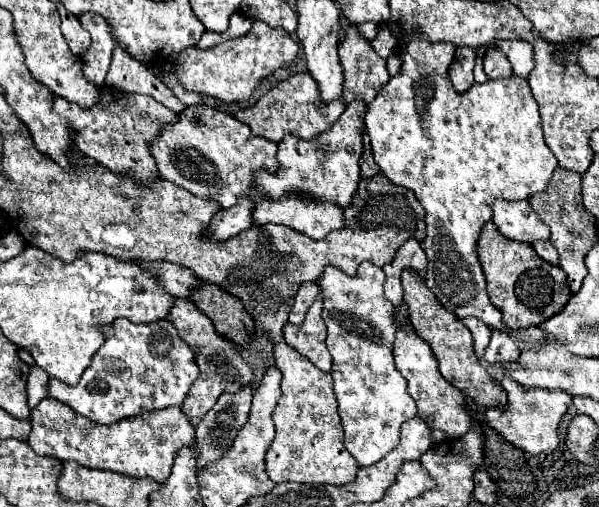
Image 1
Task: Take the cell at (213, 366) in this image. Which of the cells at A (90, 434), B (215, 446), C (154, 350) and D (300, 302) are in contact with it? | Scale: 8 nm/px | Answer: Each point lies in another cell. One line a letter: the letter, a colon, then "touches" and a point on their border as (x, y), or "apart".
A: touches (186, 415)
B: touches (218, 398)
C: touches (191, 350)
D: apart

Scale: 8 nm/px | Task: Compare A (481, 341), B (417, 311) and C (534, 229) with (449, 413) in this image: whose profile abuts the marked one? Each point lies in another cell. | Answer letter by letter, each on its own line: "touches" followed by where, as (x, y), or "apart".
A: apart
B: touches (437, 362)
C: apart

